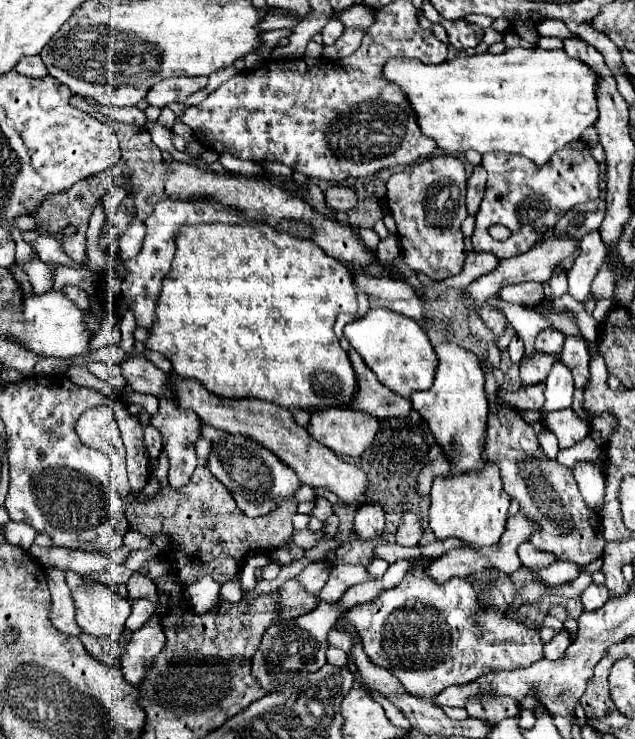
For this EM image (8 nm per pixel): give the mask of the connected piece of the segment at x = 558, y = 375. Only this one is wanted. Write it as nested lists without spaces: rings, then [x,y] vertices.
[[[556,360],[546,378],[546,402],[544,402],[542,412],[570,408],[572,394],[574,394],[572,372],[568,366],[564,366],[560,360]]]

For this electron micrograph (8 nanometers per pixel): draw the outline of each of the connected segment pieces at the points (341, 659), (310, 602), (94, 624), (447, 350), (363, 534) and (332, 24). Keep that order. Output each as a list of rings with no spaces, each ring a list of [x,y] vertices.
[[[330,646],[330,648],[328,648],[328,652],[326,652],[326,656],[328,656],[328,664],[332,664],[332,666],[344,668],[344,666],[348,664],[348,660],[346,660],[346,652],[344,652],[344,650],[340,650],[340,648]]]
[[[288,580],[284,586],[278,588],[278,594],[280,594],[278,596],[278,606],[280,606],[278,618],[280,620],[292,620],[302,614],[308,614],[318,604],[318,596],[306,596],[298,580]]]
[[[86,578],[84,588],[72,592],[76,604],[76,622],[84,634],[122,642],[126,620],[132,612],[128,600],[120,598],[110,586]]]
[[[442,342],[436,344],[436,354],[438,354],[438,370],[436,370],[436,380],[430,390],[426,392],[414,392],[412,406],[414,410],[422,416],[424,424],[430,428],[430,432],[436,438],[436,444],[442,448],[442,454],[452,466],[452,474],[466,474],[466,472],[482,472],[486,458],[484,458],[484,448],[486,448],[486,428],[488,428],[488,400],[484,392],[484,372],[482,372],[482,362],[476,354],[470,350],[464,350],[462,346],[454,342]]]
[[[362,504],[356,510],[356,520],[354,520],[354,532],[360,540],[370,542],[382,536],[384,532],[384,508],[382,504]]]
[[[332,18],[332,20],[324,26],[324,30],[322,30],[324,44],[334,44],[334,40],[336,40],[342,32],[344,32],[344,24],[342,24],[342,20]]]

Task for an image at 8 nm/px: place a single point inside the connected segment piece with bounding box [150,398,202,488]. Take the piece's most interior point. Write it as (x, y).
(180, 431)

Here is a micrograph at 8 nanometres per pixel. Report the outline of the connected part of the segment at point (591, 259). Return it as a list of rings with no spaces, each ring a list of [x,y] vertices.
[[[594,230],[580,240],[580,252],[574,260],[572,268],[568,270],[568,294],[578,300],[586,302],[590,296],[590,282],[594,280],[600,264],[606,258],[606,246],[600,238],[600,232]]]

